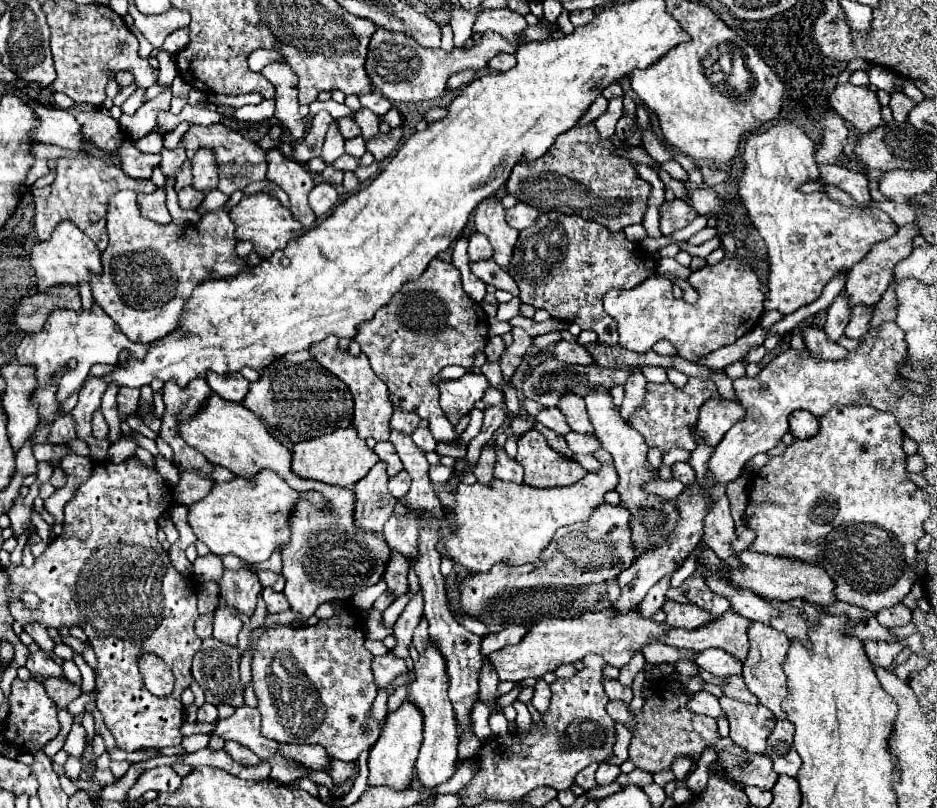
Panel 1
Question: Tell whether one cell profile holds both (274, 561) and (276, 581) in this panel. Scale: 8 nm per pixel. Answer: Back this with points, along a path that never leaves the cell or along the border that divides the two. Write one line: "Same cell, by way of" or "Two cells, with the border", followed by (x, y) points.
Two cells, with the border (257, 571), (271, 570), (277, 573), (281, 572)

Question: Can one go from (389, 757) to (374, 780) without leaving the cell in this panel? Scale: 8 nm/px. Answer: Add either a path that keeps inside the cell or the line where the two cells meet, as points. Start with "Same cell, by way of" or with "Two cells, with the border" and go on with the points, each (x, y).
Same cell, by way of (380, 768)

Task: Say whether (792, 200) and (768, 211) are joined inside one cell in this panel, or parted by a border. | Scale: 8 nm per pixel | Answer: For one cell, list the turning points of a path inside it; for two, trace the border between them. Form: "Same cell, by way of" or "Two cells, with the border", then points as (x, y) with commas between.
Same cell, by way of (780, 207)

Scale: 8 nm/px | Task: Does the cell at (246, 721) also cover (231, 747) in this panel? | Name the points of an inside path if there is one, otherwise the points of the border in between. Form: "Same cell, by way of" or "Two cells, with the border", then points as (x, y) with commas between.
Two cells, with the border (227, 741), (236, 741), (243, 744), (252, 752), (255, 752), (256, 756), (262, 758), (263, 761)

